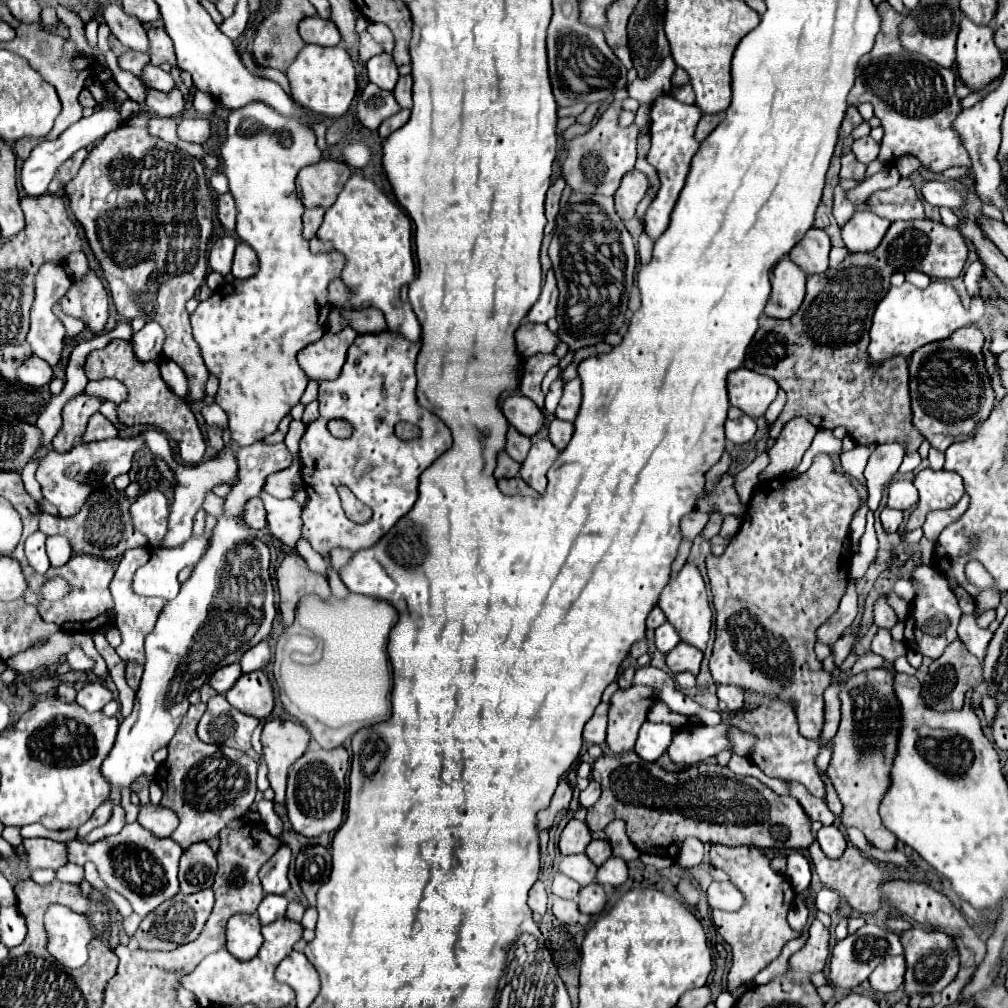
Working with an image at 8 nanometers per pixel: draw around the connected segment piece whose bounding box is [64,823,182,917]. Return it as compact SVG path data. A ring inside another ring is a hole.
M126 823L124 829L118 835L106 837L96 843L80 843L76 839L64 843L68 847L68 861L84 865L86 861L92 861L100 873L100 877L106 881L106 885L120 895L124 895L132 909L144 917L156 909L156 905L164 903L166 899L174 897L178 893L178 861L182 855L182 847L168 839L154 837L148 829L144 829L138 823Z

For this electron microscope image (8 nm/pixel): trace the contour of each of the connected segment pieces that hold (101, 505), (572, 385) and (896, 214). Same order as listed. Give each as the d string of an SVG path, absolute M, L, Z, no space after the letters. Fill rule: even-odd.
M100 489L88 499L88 505L76 517L52 517L46 512L40 514L40 531L44 535L64 535L68 537L74 553L78 555L94 555L100 559L116 559L122 557L128 549L146 547L148 539L142 533L136 533L130 521L130 501L118 493L116 489Z
M576 377L576 379L572 379L564 385L562 399L556 407L556 417L562 419L562 421L574 421L576 415L578 415L580 403L582 403L582 383Z
M906 177L892 189L876 191L866 199L868 211L888 219L888 221L908 221L908 219L926 219L923 203L918 197L914 183Z

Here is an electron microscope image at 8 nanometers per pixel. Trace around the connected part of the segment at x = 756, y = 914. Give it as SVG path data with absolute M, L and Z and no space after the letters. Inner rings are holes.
M712 845L710 865L728 873L730 881L746 895L746 905L734 913L718 909L712 911L716 931L732 947L732 969L728 975L728 987L736 989L738 985L752 981L760 969L776 959L776 955L780 955L782 947L790 939L800 937L800 933L792 931L786 921L786 913L794 901L794 889L784 875L778 875L770 869L770 859L754 845Z

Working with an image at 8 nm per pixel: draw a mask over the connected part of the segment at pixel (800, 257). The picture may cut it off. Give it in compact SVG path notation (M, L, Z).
M808 229L804 239L794 245L788 257L806 273L818 275L828 269L828 253L830 253L830 239L824 229Z

